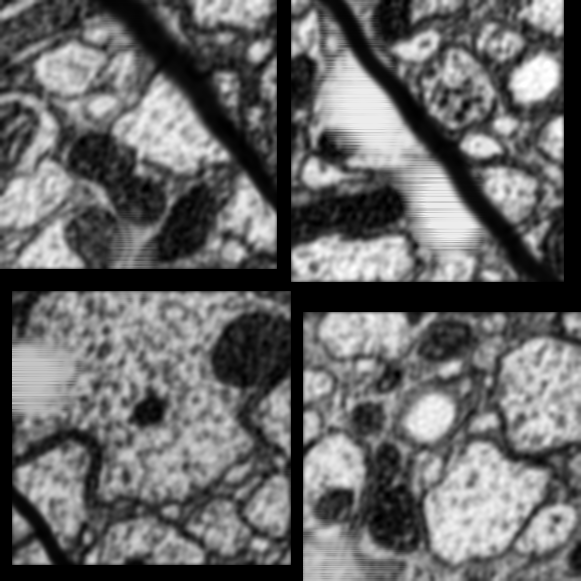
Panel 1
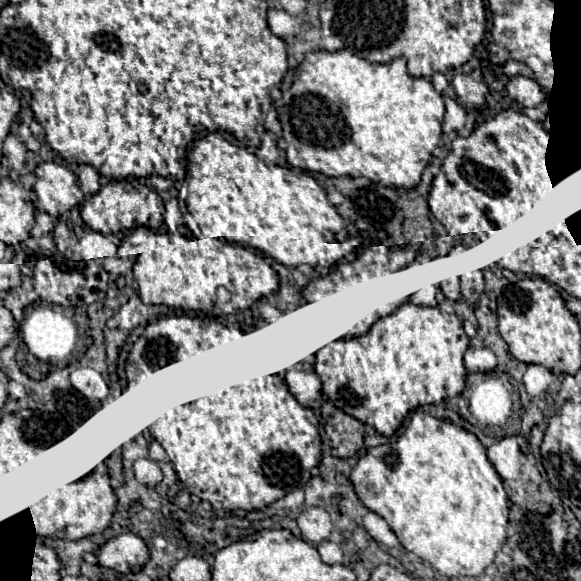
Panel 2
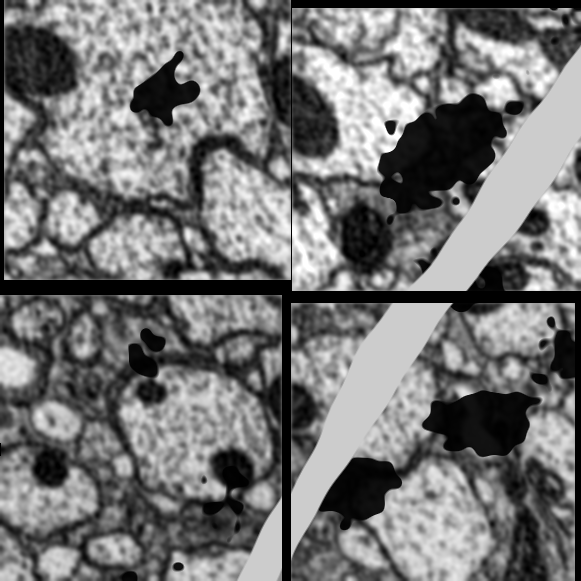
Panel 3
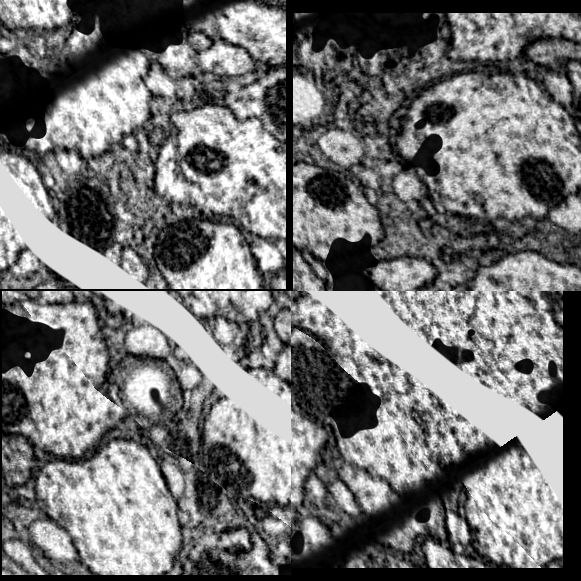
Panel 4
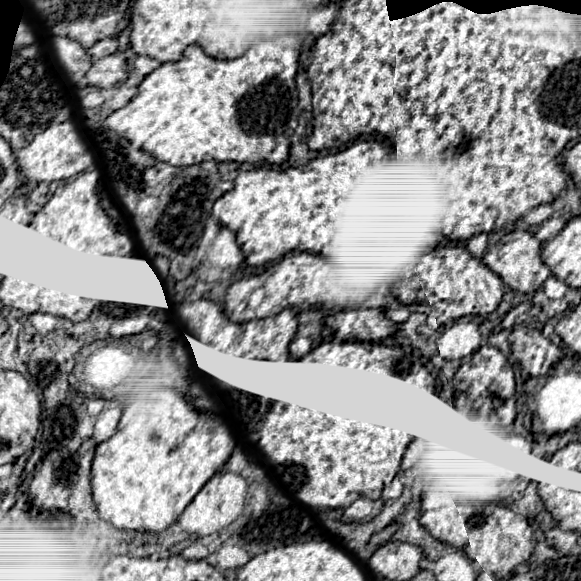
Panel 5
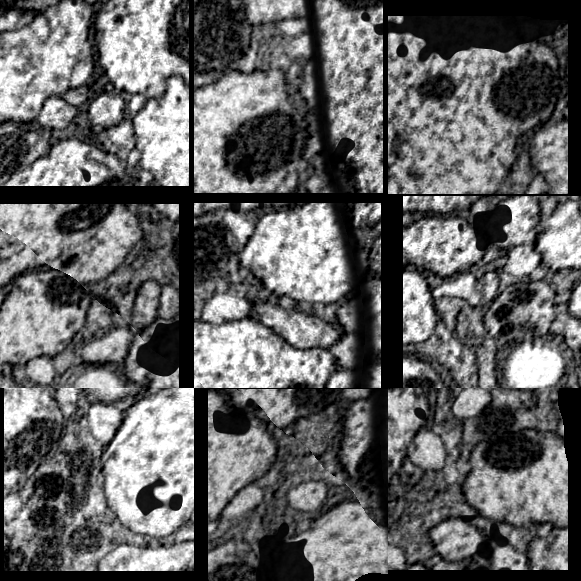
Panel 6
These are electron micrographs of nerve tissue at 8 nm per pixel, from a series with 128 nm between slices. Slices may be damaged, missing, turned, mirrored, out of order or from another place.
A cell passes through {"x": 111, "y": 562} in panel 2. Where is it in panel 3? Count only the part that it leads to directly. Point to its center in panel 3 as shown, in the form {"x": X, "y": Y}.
{"x": 111, "y": 550}

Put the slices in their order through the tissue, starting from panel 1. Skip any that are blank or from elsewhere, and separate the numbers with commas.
1, 5, 3, 4, 6, 2

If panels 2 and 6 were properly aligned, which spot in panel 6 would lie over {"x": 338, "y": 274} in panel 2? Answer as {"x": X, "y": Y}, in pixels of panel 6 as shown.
{"x": 280, "y": 307}

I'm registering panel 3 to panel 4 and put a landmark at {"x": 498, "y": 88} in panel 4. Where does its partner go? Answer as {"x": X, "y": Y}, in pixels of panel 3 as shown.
{"x": 204, "y": 379}

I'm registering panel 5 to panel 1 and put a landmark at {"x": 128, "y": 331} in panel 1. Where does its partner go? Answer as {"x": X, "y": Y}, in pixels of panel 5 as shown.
{"x": 454, "y": 63}

